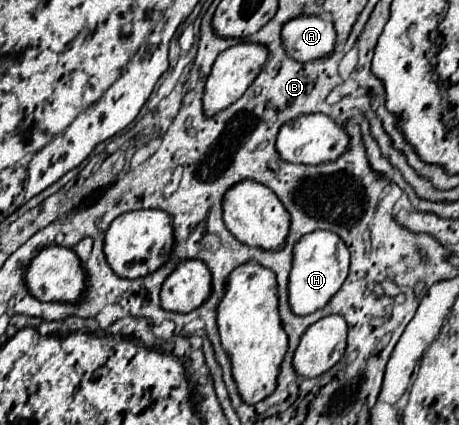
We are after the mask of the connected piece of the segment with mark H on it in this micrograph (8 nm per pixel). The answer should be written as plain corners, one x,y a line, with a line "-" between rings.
316,230
304,234
292,250
292,270
288,276
288,302
294,314
312,314
326,306
326,302
340,290
348,276
350,252
346,244
330,230

